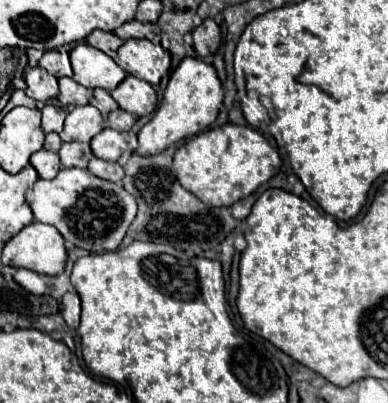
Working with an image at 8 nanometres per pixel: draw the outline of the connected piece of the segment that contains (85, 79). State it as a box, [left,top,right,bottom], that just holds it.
[69,42,127,90]

